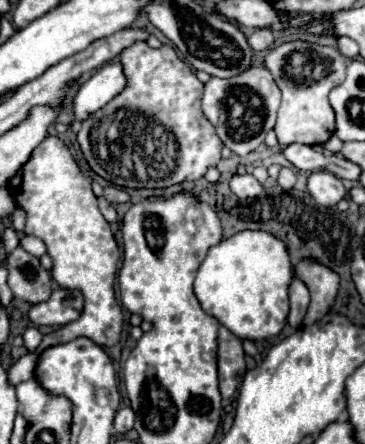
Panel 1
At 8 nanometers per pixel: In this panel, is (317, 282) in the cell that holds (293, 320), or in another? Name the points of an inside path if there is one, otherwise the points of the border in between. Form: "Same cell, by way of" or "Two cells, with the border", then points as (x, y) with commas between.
Two cells, with the border (295, 277), (298, 277), (308, 287), (311, 298), (310, 305), (308, 306), (308, 311), (304, 316), (303, 325)

